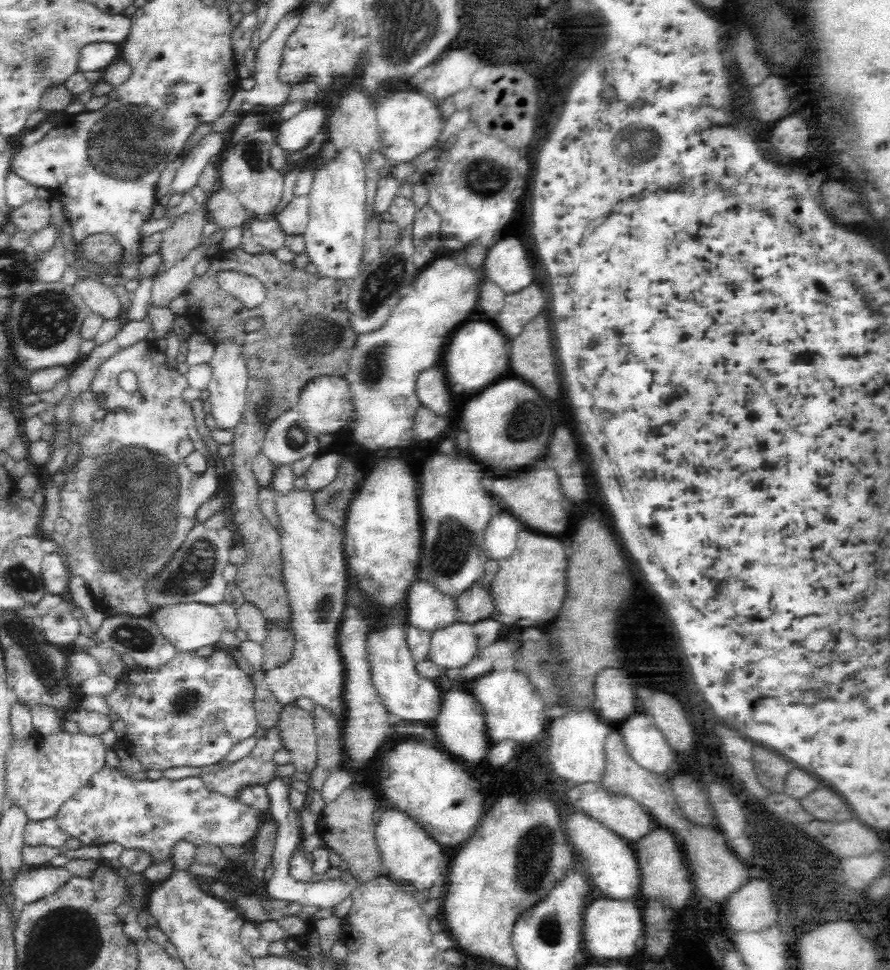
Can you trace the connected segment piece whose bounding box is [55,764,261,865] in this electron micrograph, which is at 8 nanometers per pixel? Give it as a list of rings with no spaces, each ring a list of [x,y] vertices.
[[[105,764],[98,772],[92,774],[90,780],[81,786],[59,808],[55,820],[60,829],[69,837],[76,837],[82,845],[100,845],[106,842],[117,842],[123,849],[140,848],[149,850],[154,856],[154,864],[161,864],[173,858],[173,846],[180,839],[200,843],[214,843],[218,848],[224,846],[246,846],[254,840],[260,815],[254,813],[254,808],[246,806],[239,800],[212,792],[201,779],[201,775],[189,776],[178,780],[149,778],[134,780],[123,776],[120,769]]]

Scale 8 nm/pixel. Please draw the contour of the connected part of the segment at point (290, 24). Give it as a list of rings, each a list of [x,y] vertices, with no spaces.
[[[298,10],[290,11],[280,18],[276,23],[274,30],[270,33],[269,38],[264,42],[259,50],[256,52],[256,70],[254,76],[256,80],[256,86],[252,90],[238,89],[237,92],[231,98],[228,108],[220,118],[218,118],[214,123],[212,123],[212,132],[214,134],[229,133],[230,130],[236,125],[237,118],[242,115],[242,104],[244,102],[250,102],[252,105],[262,105],[262,106],[284,106],[287,104],[286,100],[291,92],[290,83],[282,83],[278,79],[278,74],[283,62],[283,53],[285,48],[285,42],[289,38],[290,34],[294,32],[294,29],[300,24],[301,15]]]

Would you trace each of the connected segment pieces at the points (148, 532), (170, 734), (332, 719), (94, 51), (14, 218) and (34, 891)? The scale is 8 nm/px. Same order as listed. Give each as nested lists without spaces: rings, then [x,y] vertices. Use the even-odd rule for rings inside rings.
[[[140,340],[130,346],[126,346],[126,348],[121,348],[118,352],[115,352],[112,356],[104,360],[94,371],[90,390],[79,392],[71,398],[68,420],[72,425],[72,430],[78,430],[79,433],[77,442],[78,446],[80,446],[80,457],[66,472],[66,482],[64,482],[61,491],[61,515],[71,525],[70,530],[68,530],[66,536],[64,536],[66,539],[64,540],[64,550],[66,550],[66,554],[62,554],[62,556],[68,572],[71,576],[83,578],[96,608],[100,608],[102,611],[113,610],[118,615],[130,615],[134,617],[145,617],[148,616],[148,614],[152,614],[152,608],[154,609],[156,607],[147,600],[146,592],[147,585],[149,584],[148,580],[156,578],[160,572],[167,568],[167,565],[172,561],[176,552],[184,545],[190,530],[200,522],[197,518],[198,507],[210,497],[213,497],[216,494],[216,490],[218,490],[218,477],[216,477],[218,476],[218,472],[216,472],[217,457],[210,454],[204,440],[202,440],[196,429],[190,402],[184,402],[181,399],[182,391],[187,386],[188,384],[183,373],[183,368],[175,367],[170,369],[170,367],[168,367],[166,355],[161,345]],[[126,370],[134,372],[136,378],[138,378],[138,387],[134,392],[126,392],[126,390],[120,387],[120,382],[118,382],[118,376],[120,376],[122,372],[126,372]],[[100,408],[106,409],[106,415],[101,420],[98,420],[94,418],[94,412]],[[185,438],[193,442],[194,450],[201,453],[207,461],[206,470],[204,470],[204,472],[191,472],[188,467],[186,467],[184,458],[178,454],[177,447]]]
[[[217,647],[209,656],[198,656],[195,653],[188,653],[184,651],[177,652],[172,661],[166,664],[162,669],[158,671],[147,671],[139,668],[128,668],[118,678],[116,678],[116,684],[114,688],[102,695],[106,706],[110,708],[112,712],[118,714],[119,718],[122,718],[122,722],[126,723],[126,733],[122,738],[122,743],[127,746],[128,750],[134,754],[136,758],[141,762],[141,765],[148,771],[152,770],[166,770],[167,768],[176,768],[178,766],[209,766],[210,764],[217,764],[224,760],[227,754],[232,750],[232,747],[245,738],[248,738],[254,734],[254,729],[258,722],[256,721],[253,696],[254,696],[254,684],[252,683],[250,676],[246,675],[234,660],[226,649]]]
[[[320,703],[314,704],[312,716],[317,736],[317,759],[308,781],[310,792],[320,791],[328,774],[343,766],[340,716]]]
[[[92,42],[80,50],[77,68],[80,73],[106,69],[120,59],[120,45]]]
[[[36,198],[9,212],[9,220],[17,230],[36,232],[50,224],[50,199]]]
[[[51,864],[22,870],[12,884],[12,893],[16,895],[15,907],[21,909],[24,903],[54,894],[71,876],[66,867],[53,867]]]

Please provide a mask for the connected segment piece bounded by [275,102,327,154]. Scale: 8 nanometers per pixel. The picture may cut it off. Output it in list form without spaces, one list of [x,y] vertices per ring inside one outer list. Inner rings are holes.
[[[318,102],[306,103],[303,110],[282,121],[275,131],[277,143],[287,154],[302,150],[308,142],[326,129],[326,112]]]

